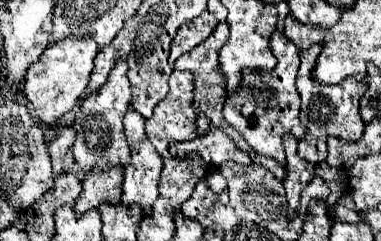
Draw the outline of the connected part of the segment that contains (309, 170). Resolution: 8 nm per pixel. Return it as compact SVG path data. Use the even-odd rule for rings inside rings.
M286 133L284 135L284 151L286 151L286 177L284 177L284 187L286 195L300 195L302 189L314 179L314 165L300 159L296 153L296 139Z

